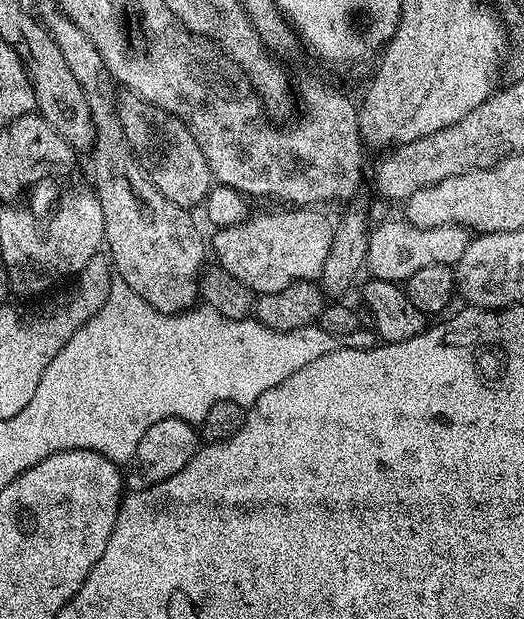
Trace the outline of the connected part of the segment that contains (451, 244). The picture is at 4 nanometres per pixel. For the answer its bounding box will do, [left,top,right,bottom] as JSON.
[365,221,472,284]

